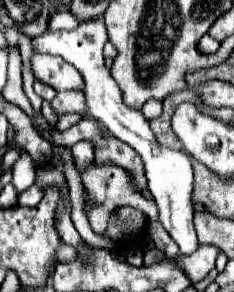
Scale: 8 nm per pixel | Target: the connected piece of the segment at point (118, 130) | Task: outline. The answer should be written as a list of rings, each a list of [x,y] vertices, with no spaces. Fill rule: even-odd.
[[[96,18],[94,22],[84,22],[76,30],[60,32],[58,36],[60,38],[56,38],[54,32],[44,32],[44,34],[40,34],[40,38],[32,38],[34,52],[62,56],[66,62],[70,62],[72,66],[78,68],[78,72],[84,76],[84,82],[86,82],[86,92],[84,92],[86,94],[86,116],[92,116],[98,122],[102,122],[114,138],[130,144],[142,156],[146,178],[148,178],[148,190],[152,194],[154,204],[158,206],[158,220],[166,228],[166,232],[176,240],[176,244],[180,246],[180,254],[190,256],[192,252],[196,252],[196,248],[200,244],[198,244],[196,230],[192,224],[192,216],[194,216],[192,166],[190,166],[188,154],[158,144],[154,138],[154,132],[150,128],[150,122],[144,118],[144,114],[140,110],[130,110],[122,102],[122,94],[120,94],[114,78],[110,76],[110,72],[104,66],[102,48],[108,42],[108,34],[106,34],[106,26],[104,26],[102,18]]]

